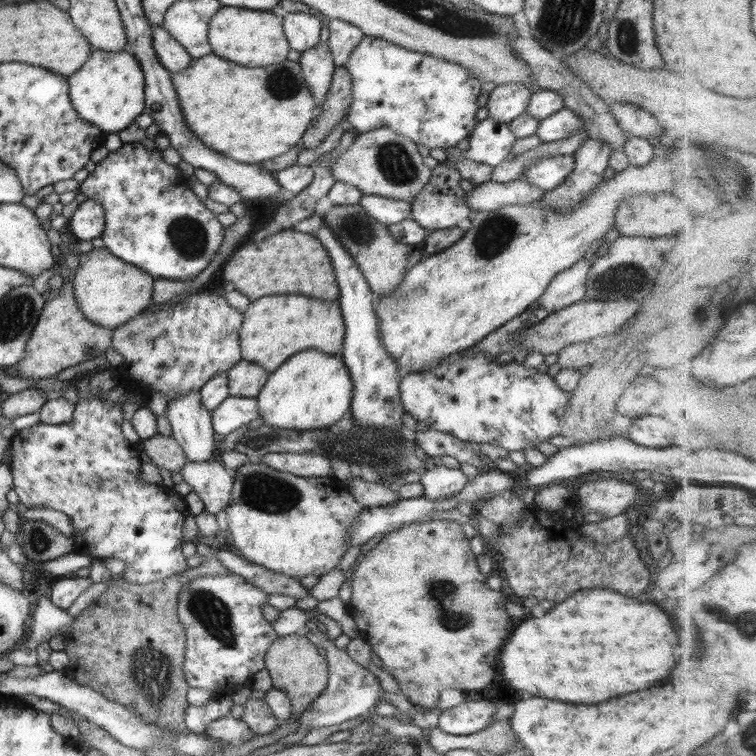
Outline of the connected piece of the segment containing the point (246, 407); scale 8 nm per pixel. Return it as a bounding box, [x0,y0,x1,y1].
[211,395,260,436]

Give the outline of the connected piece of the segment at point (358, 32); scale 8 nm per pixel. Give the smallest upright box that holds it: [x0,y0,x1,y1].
[325,20,364,67]

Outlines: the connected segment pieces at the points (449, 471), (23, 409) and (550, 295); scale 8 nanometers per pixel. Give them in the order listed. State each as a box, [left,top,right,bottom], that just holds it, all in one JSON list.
[[420,463,467,500],[2,385,48,420],[538,258,590,311]]

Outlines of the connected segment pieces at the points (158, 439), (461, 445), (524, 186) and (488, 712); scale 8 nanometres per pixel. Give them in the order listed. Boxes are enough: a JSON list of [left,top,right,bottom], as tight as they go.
[[136,434,189,472],[416,428,486,469],[464,178,546,212],[434,700,496,736]]

